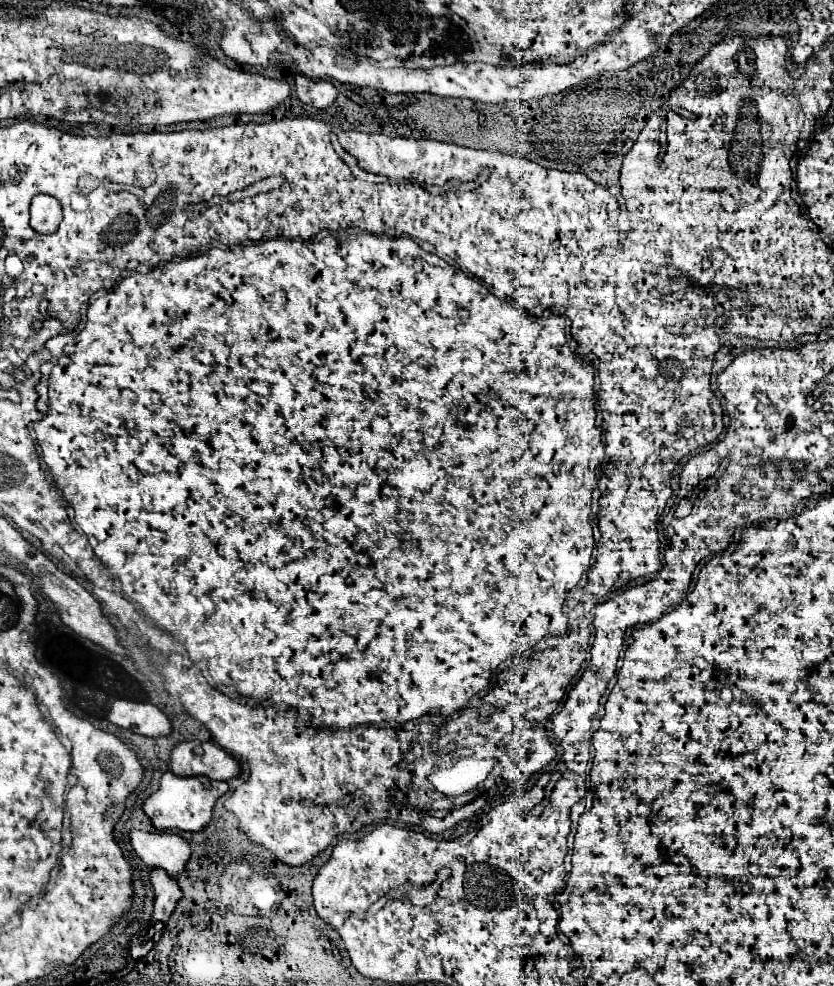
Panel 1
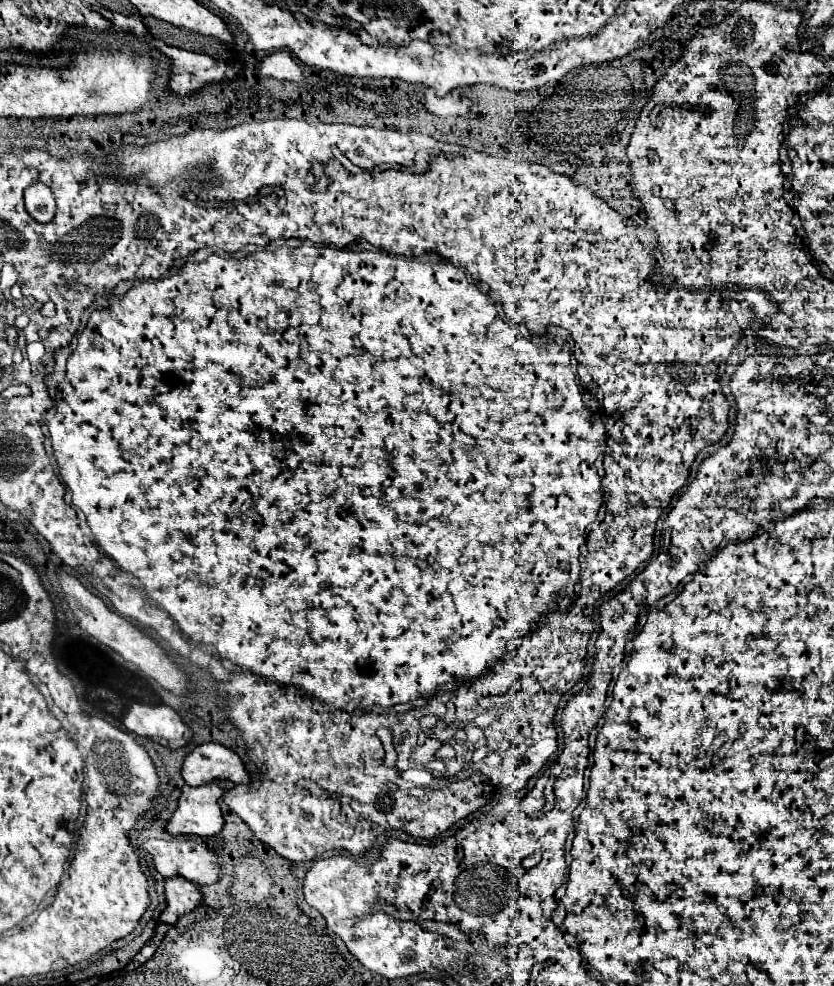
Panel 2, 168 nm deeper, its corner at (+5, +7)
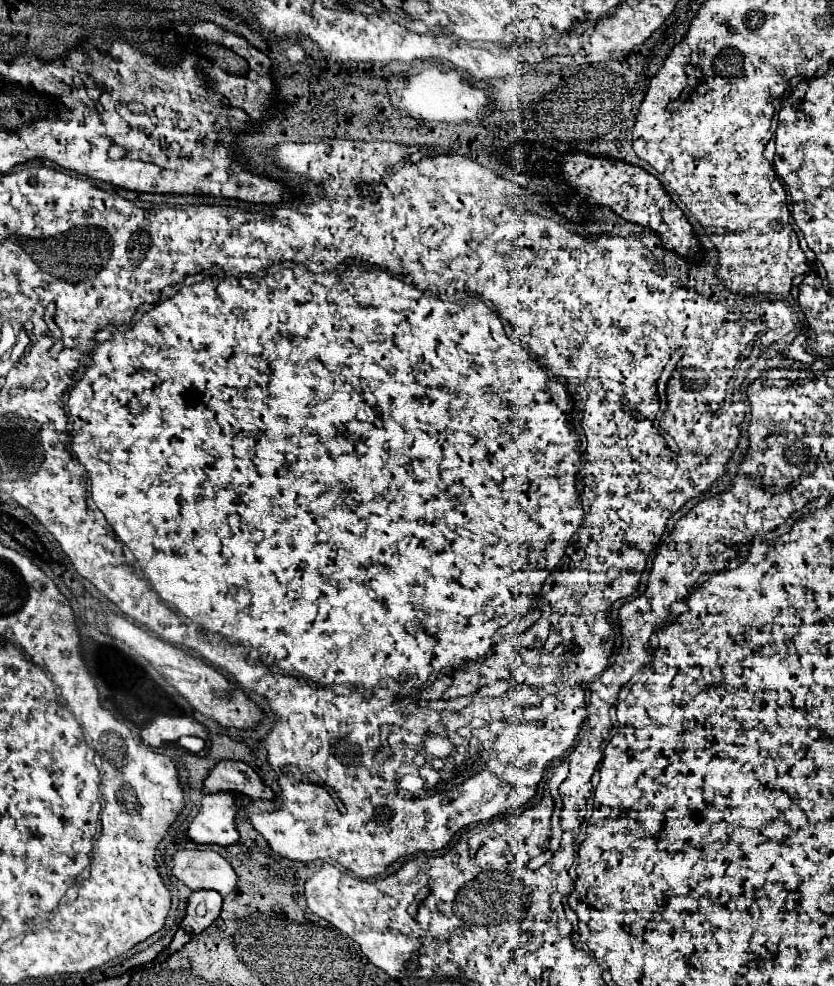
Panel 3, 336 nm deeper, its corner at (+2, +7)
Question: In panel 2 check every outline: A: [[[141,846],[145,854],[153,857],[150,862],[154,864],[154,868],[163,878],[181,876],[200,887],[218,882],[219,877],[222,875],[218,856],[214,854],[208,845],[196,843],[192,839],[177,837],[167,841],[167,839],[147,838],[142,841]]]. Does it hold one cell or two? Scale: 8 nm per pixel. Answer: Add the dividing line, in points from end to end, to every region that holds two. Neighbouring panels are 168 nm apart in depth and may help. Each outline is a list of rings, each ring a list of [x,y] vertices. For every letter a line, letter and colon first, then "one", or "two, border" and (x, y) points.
A: one

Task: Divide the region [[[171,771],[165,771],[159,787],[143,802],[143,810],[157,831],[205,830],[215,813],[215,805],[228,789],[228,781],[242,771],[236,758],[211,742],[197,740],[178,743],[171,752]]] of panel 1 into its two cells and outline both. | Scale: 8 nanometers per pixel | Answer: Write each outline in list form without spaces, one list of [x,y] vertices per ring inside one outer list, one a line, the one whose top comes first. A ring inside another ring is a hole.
[[[212,741],[178,743],[171,752],[170,765],[180,777],[205,776],[216,781],[230,781],[242,771],[236,758]]]
[[[165,771],[158,789],[143,802],[143,810],[157,831],[199,832],[210,824],[216,802],[228,790],[228,781],[210,780],[205,776],[184,778],[172,771]]]

